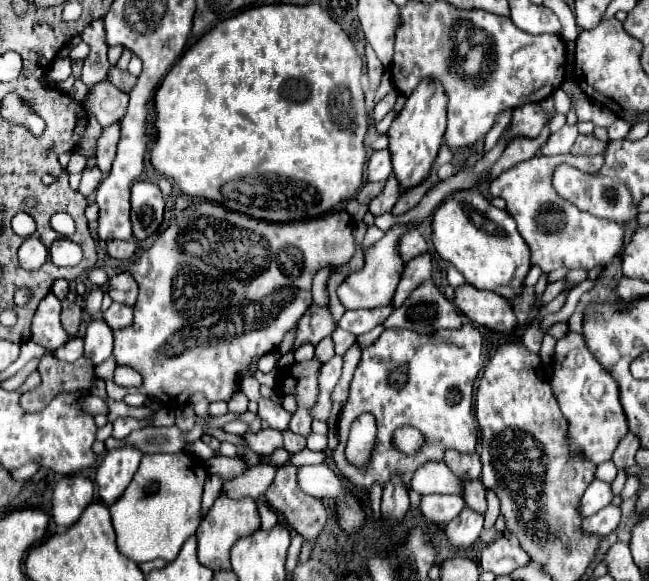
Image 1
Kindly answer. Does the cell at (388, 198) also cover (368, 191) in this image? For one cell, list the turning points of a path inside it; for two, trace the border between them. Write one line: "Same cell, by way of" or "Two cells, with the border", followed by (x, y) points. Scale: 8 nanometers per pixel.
Two cells, with the border (368, 204), (383, 192), (383, 189), (386, 186), (386, 182)

